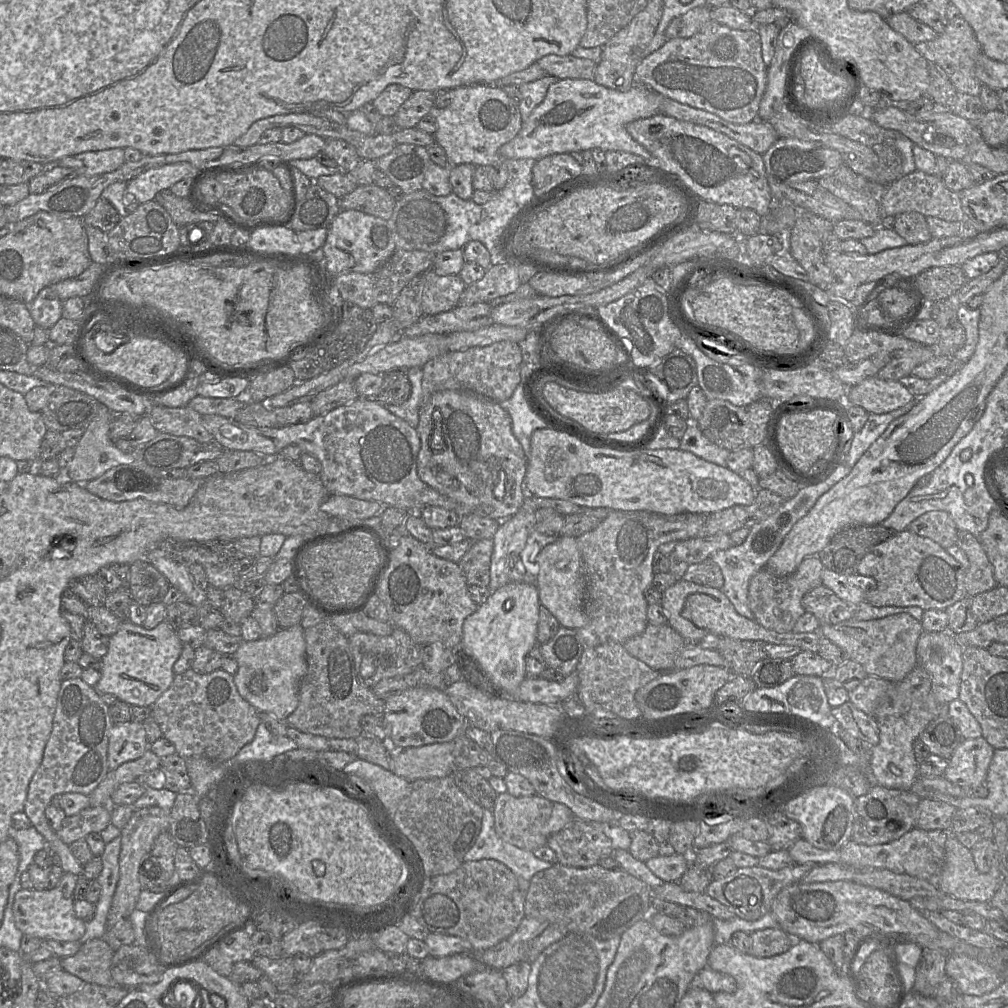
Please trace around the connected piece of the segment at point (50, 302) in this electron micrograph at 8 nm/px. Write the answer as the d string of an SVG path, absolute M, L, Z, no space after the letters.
M47 286L26 305L36 326L51 329L62 317L62 304L52 287Z

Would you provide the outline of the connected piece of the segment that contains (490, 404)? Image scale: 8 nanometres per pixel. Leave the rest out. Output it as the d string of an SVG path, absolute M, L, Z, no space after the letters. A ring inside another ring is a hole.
M438 391L421 406L416 430L421 441L417 472L429 487L463 506L465 514L503 521L520 510L524 502L522 484L527 472L527 458L513 434L509 413L498 402L471 391ZM431 441L436 447L443 446L443 450L433 450Z

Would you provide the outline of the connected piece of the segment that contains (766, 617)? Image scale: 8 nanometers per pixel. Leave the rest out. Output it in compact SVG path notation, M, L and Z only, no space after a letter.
M818 556L807 557L797 570L787 576L776 576L766 569L757 572L750 580L748 604L755 621L762 627L778 633L791 632L797 620L806 612L802 606L803 596L822 585L821 573L824 569Z

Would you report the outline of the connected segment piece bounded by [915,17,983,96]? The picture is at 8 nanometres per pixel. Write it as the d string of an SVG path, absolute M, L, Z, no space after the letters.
M963 17L949 21L945 30L936 39L917 43L915 48L929 63L940 66L946 72L957 92L980 95L983 84L976 76L975 64L983 52L974 30Z

